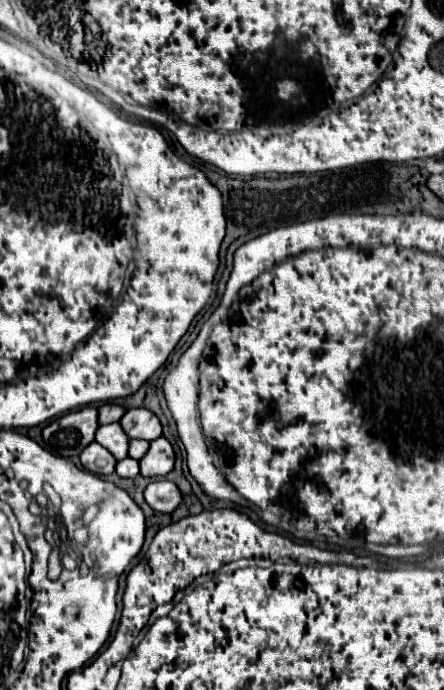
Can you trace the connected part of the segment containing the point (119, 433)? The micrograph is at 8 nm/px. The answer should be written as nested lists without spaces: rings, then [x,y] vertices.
[[[110,423],[110,425],[98,427],[96,443],[106,447],[118,461],[128,455],[128,435],[122,431],[120,423]]]

